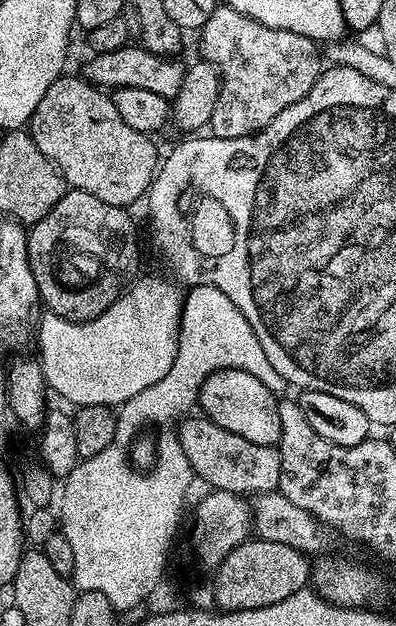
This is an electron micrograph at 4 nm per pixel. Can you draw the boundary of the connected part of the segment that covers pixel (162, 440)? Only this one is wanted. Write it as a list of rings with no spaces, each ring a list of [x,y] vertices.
[[[192,285],[186,290],[183,298],[183,314],[179,320],[179,344],[175,346],[175,358],[169,367],[165,379],[157,379],[153,387],[145,387],[141,395],[133,395],[124,405],[118,406],[115,419],[115,443],[105,447],[98,455],[85,457],[62,482],[63,497],[57,506],[57,517],[61,522],[61,531],[65,539],[73,547],[73,563],[79,561],[79,553],[164,553],[163,541],[167,537],[176,540],[179,516],[183,513],[183,500],[191,489],[193,474],[189,459],[185,459],[185,451],[181,451],[179,434],[174,428],[167,429],[155,441],[155,464],[146,470],[145,475],[133,471],[129,464],[128,446],[136,440],[143,429],[139,417],[146,417],[149,423],[163,421],[168,417],[172,423],[188,416],[196,408],[199,400],[199,388],[210,373],[222,369],[240,369],[249,371],[249,375],[261,379],[265,387],[276,395],[288,388],[287,380],[269,363],[269,355],[265,355],[265,347],[257,339],[253,327],[249,327],[249,319],[233,307],[233,299],[225,295],[225,291],[217,291],[217,287],[208,285]]]

